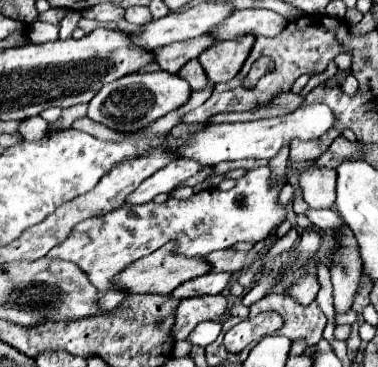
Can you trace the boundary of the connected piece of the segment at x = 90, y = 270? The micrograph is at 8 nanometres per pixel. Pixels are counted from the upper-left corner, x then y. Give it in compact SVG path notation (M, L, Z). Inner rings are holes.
M263 166L263 168L255 168L255 170L247 170L245 176L241 176L237 180L237 184L223 192L217 188L207 188L201 190L197 194L193 194L187 200L175 200L169 198L163 204L155 204L155 202L145 202L145 204L137 204L137 206L129 206L123 204L121 208L99 216L99 218L89 218L85 222L81 222L79 226L73 228L71 236L57 244L47 256L51 258L61 258L61 260L69 260L73 264L77 264L91 280L91 284L99 290L105 292L109 288L113 288L113 278L131 262L155 252L157 248L161 248L163 244L167 244L169 240L177 242L177 252L185 254L185 256L205 256L211 254L215 250L223 250L233 246L235 242L259 242L263 238L267 238L273 230L277 230L277 226L287 218L287 208L279 202L279 194L283 190L283 182L271 182L271 168Z

